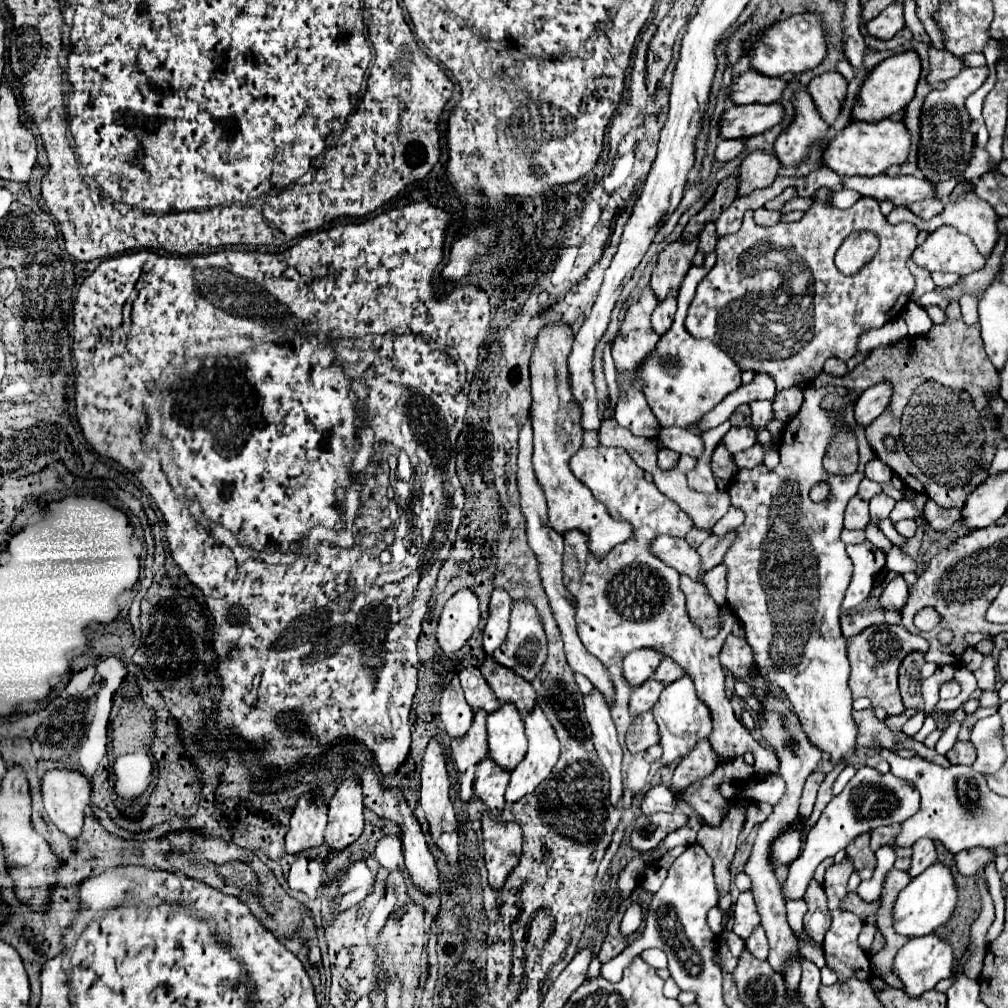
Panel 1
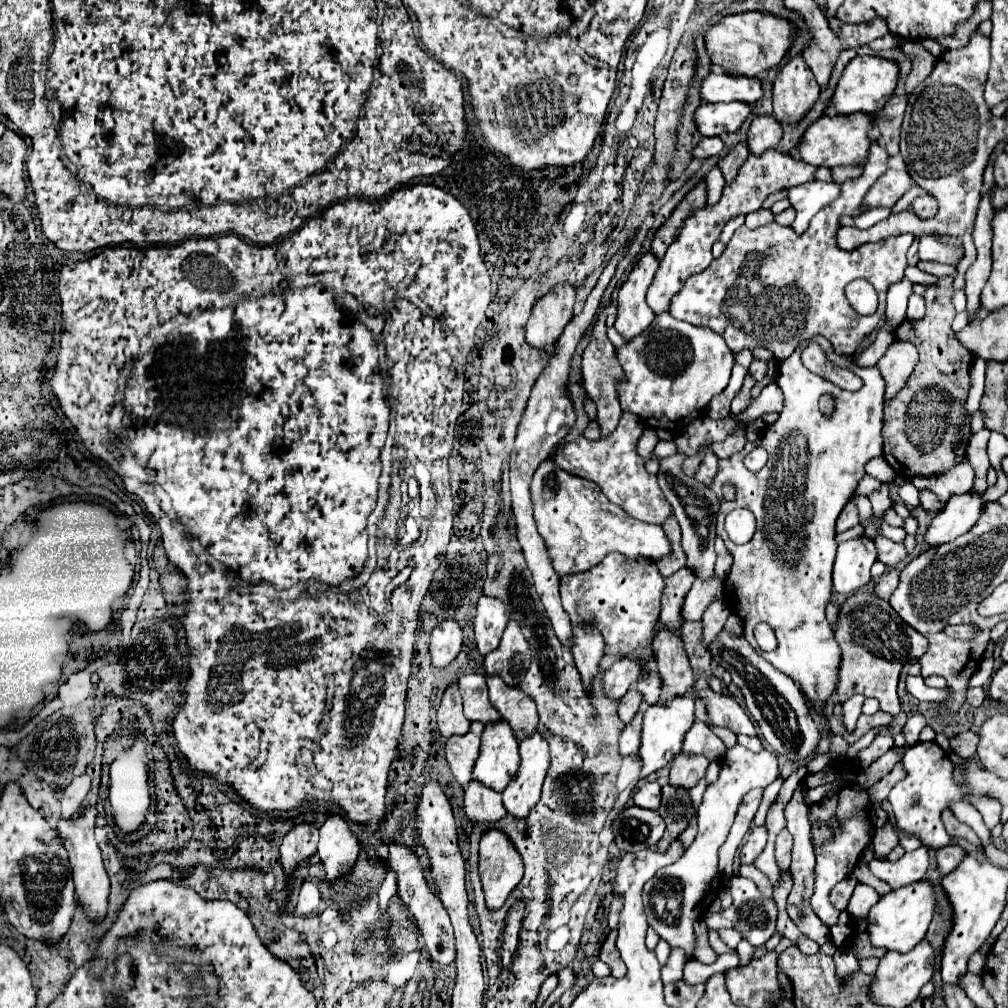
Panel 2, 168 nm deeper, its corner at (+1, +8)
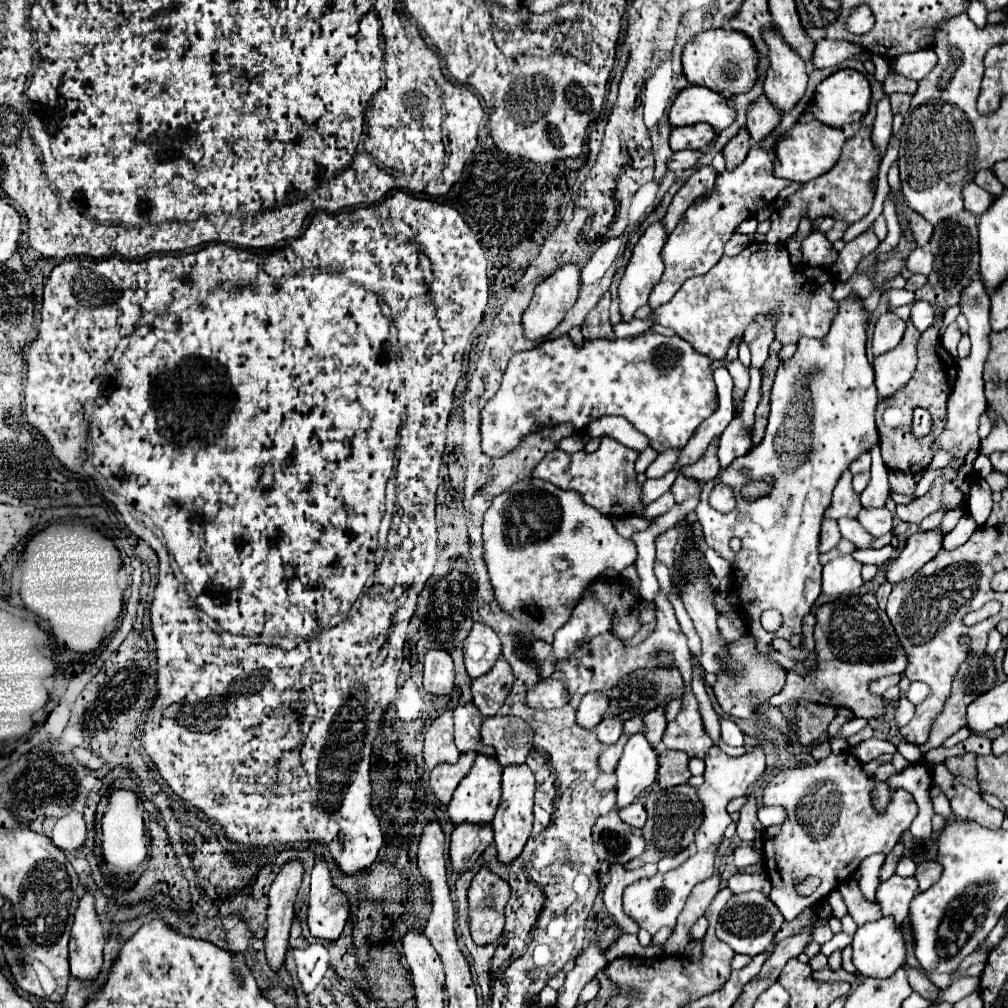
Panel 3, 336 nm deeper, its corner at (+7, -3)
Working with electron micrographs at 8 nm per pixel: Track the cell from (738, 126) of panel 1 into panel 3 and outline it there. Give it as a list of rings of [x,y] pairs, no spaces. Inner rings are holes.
[[[696,123],[686,127],[674,127],[670,133],[670,149],[704,149],[714,141],[714,129],[708,123]]]

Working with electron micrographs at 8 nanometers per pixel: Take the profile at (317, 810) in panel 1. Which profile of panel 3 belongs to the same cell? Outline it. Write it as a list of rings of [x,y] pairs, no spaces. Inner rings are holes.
[[[286,863],[270,887],[270,907],[268,907],[268,933],[264,937],[264,953],[272,971],[284,965],[288,951],[290,925],[294,921],[294,899],[302,881],[302,863]]]

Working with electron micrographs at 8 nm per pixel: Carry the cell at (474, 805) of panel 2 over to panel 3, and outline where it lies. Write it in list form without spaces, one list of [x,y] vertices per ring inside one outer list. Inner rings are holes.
[[[462,823],[454,829],[450,837],[450,865],[456,875],[464,875],[476,863],[476,859],[486,851],[492,843],[492,827],[480,825],[472,827],[470,823]]]

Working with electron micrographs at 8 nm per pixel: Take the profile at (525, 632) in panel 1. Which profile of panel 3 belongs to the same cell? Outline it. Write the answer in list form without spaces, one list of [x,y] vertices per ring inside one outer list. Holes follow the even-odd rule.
[[[500,659],[486,675],[472,681],[474,705],[480,709],[484,717],[492,717],[502,707],[510,689],[512,689],[512,669],[504,659]]]

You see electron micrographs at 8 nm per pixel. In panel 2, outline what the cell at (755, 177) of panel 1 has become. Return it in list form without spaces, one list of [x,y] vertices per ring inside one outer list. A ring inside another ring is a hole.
[[[756,116],[748,130],[750,154],[762,156],[762,152],[776,148],[782,140],[782,126],[772,116]]]

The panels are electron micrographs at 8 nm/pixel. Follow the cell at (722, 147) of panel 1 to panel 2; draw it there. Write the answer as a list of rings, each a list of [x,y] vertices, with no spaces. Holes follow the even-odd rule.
[[[718,136],[714,138],[702,138],[700,144],[694,148],[694,156],[698,158],[710,158],[710,156],[716,156],[720,154],[724,148],[724,140]]]

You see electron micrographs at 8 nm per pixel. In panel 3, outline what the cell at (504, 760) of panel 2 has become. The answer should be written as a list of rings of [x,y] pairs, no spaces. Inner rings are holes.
[[[478,755],[474,761],[472,771],[460,781],[460,785],[454,791],[452,801],[448,803],[448,817],[454,825],[460,823],[474,823],[474,825],[484,825],[492,821],[492,815],[496,813],[498,801],[500,801],[500,779],[502,779],[502,767],[494,757]]]

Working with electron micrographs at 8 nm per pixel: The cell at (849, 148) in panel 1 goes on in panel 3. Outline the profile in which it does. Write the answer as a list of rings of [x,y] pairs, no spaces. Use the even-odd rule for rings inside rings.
[[[812,119],[810,123],[796,123],[786,131],[786,135],[780,137],[780,141],[774,147],[774,153],[776,153],[776,159],[772,161],[774,175],[796,183],[812,181],[834,167],[834,163],[840,159],[844,141],[846,141],[846,135],[842,133],[842,129],[828,127],[816,119]]]

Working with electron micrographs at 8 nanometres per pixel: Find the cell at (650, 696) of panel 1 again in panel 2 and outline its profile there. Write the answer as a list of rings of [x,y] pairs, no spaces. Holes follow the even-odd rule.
[[[628,690],[626,696],[620,700],[620,706],[618,706],[618,716],[624,724],[628,724],[634,714],[640,710],[640,704],[642,704],[642,694],[638,690]]]

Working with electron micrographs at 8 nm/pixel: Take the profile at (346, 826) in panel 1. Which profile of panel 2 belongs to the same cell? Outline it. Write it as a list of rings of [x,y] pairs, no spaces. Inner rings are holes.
[[[330,814],[320,826],[318,856],[324,862],[326,878],[336,880],[348,874],[358,858],[360,842],[350,824],[340,814]]]

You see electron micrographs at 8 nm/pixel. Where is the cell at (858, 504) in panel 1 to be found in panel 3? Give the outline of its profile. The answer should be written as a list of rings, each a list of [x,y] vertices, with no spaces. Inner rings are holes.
[[[824,519],[822,529],[820,529],[820,553],[826,553],[832,547],[836,547],[840,537],[842,535],[838,531],[838,523],[834,519]]]

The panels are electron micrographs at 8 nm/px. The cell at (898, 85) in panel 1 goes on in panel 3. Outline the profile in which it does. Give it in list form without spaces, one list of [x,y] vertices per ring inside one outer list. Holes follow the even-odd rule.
[[[840,69],[836,73],[832,73],[830,77],[826,77],[816,87],[814,99],[810,103],[810,111],[820,123],[840,129],[848,123],[860,121],[862,115],[868,111],[868,105],[870,105],[870,85],[868,85],[866,77],[854,69]]]

